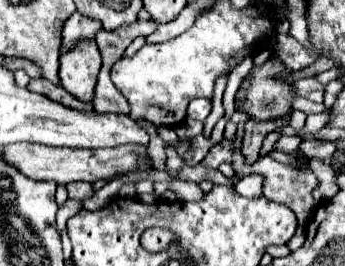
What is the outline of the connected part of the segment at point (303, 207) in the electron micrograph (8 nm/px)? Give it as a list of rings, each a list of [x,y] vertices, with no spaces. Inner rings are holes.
[[[268,155],[250,165],[252,173],[264,177],[264,195],[278,203],[286,203],[298,217],[300,225],[306,225],[316,209],[312,189],[318,185],[314,173],[296,171],[290,165],[282,165]],[[280,165],[280,167],[278,167]],[[286,167],[286,169],[284,169]]]

